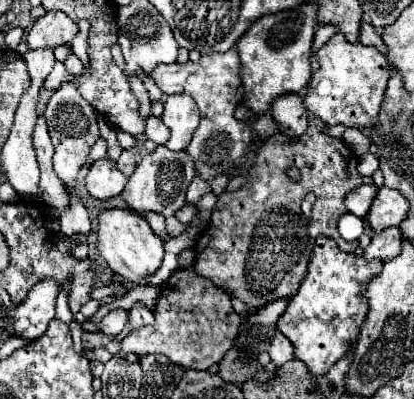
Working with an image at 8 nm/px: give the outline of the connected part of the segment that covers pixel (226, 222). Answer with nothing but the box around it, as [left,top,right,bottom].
[194,116,362,310]

